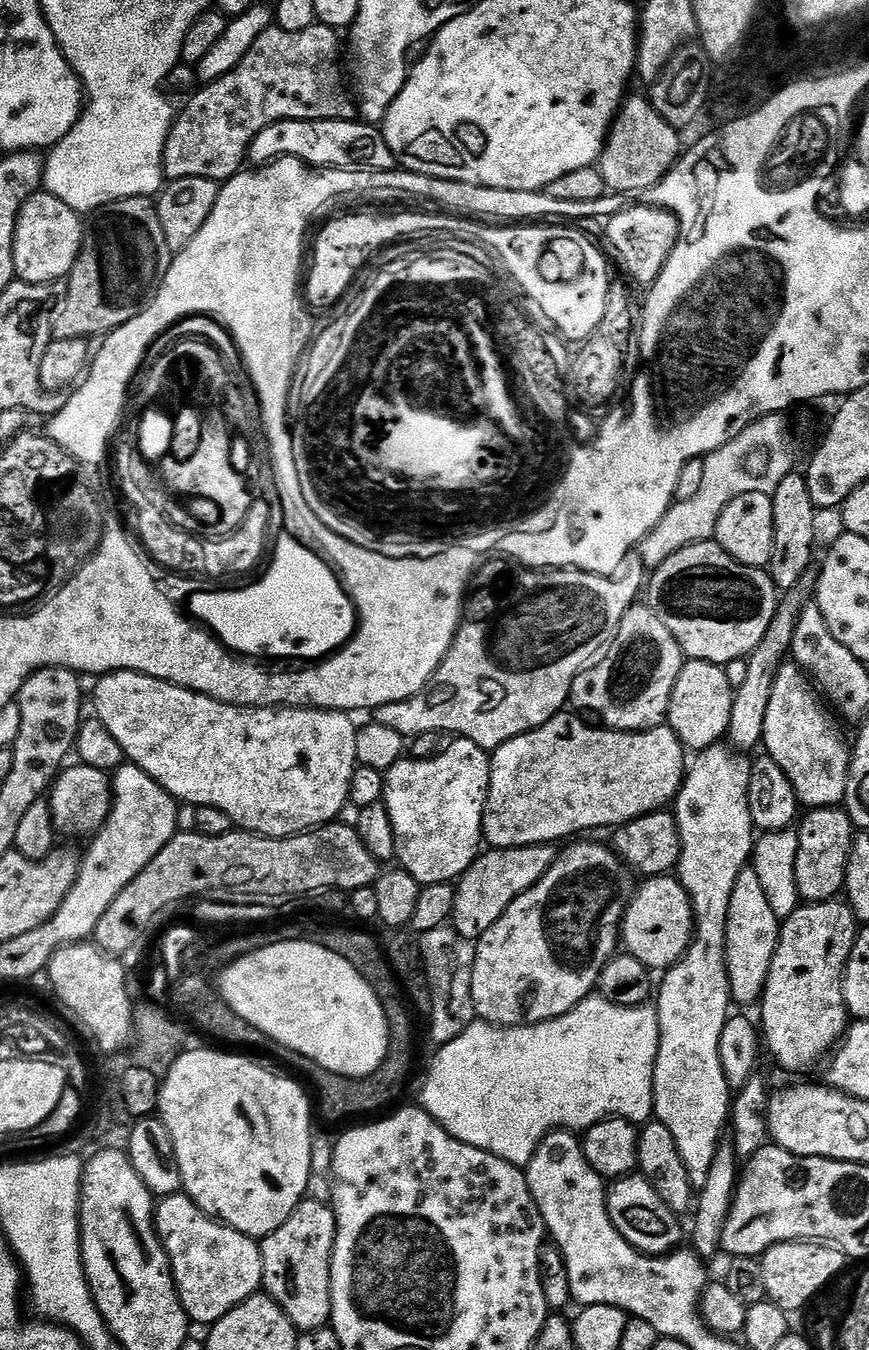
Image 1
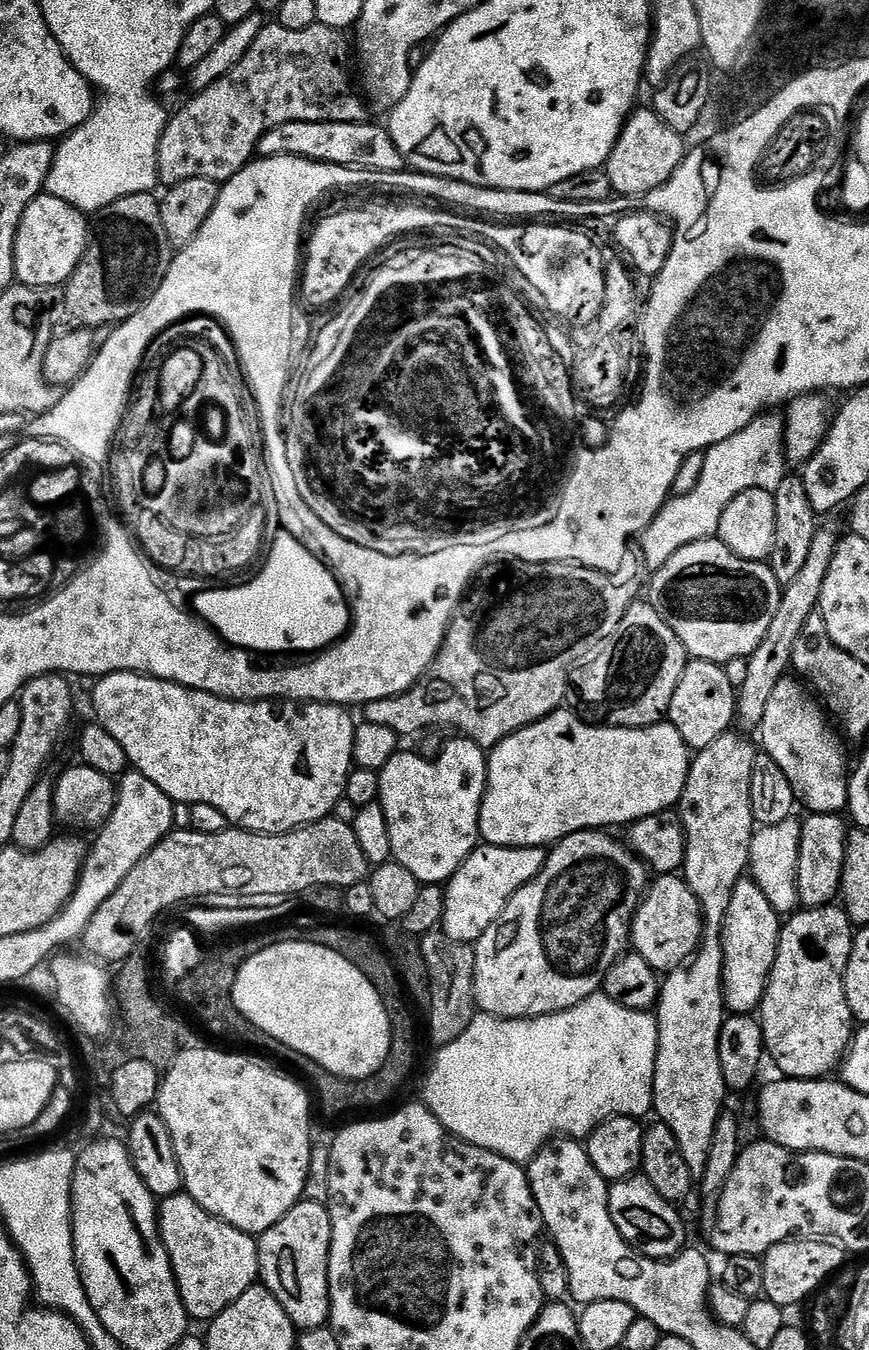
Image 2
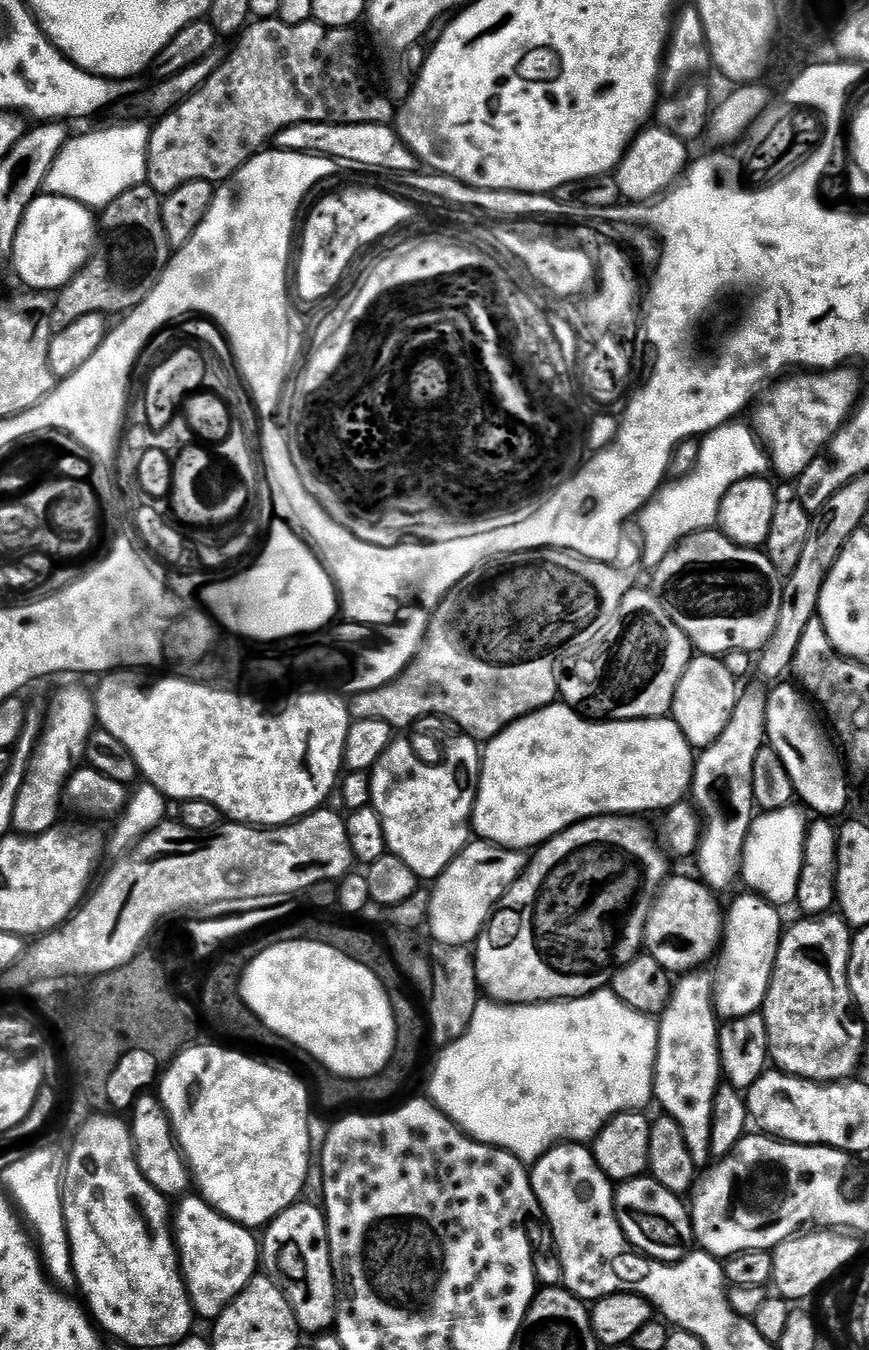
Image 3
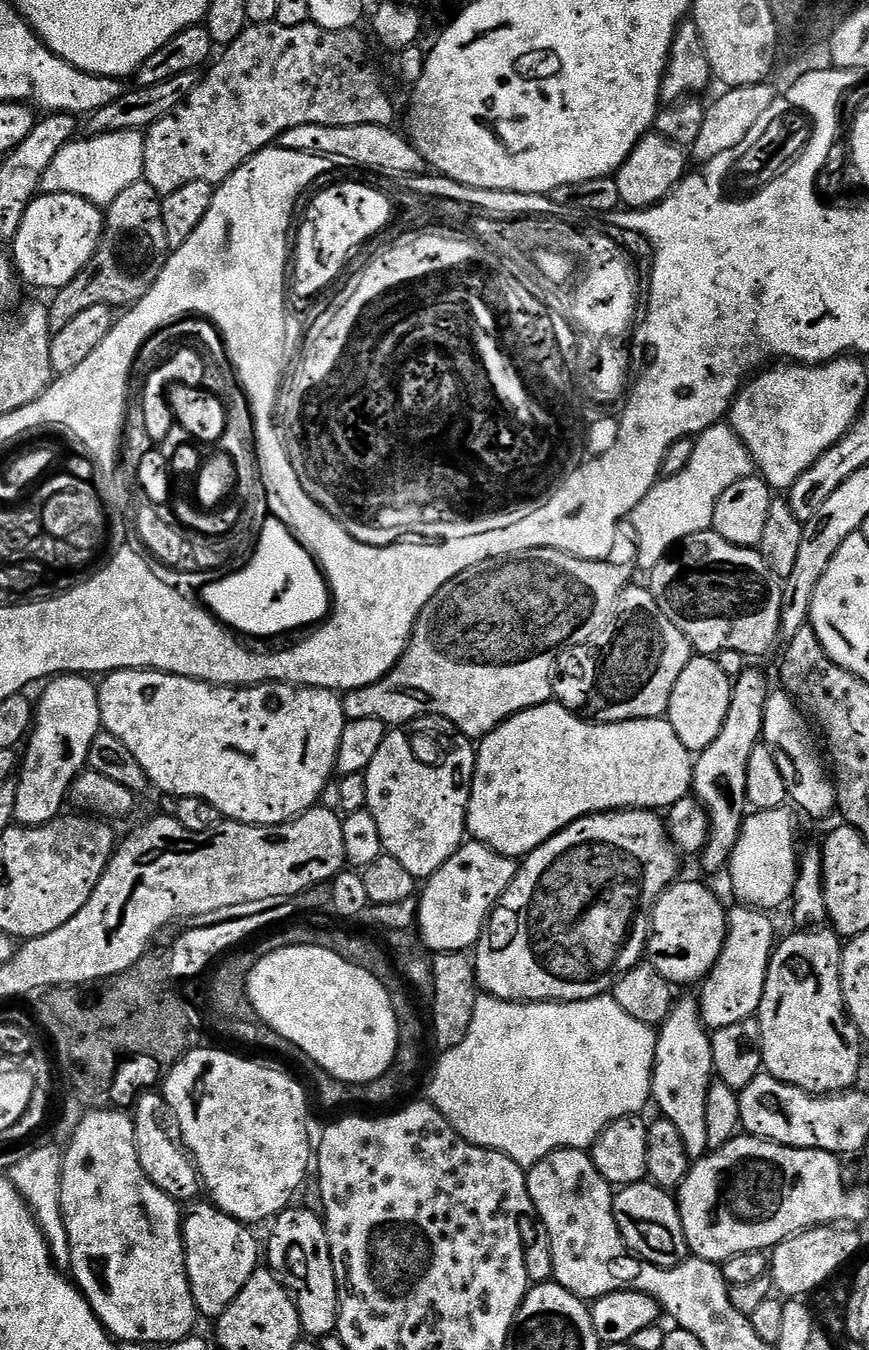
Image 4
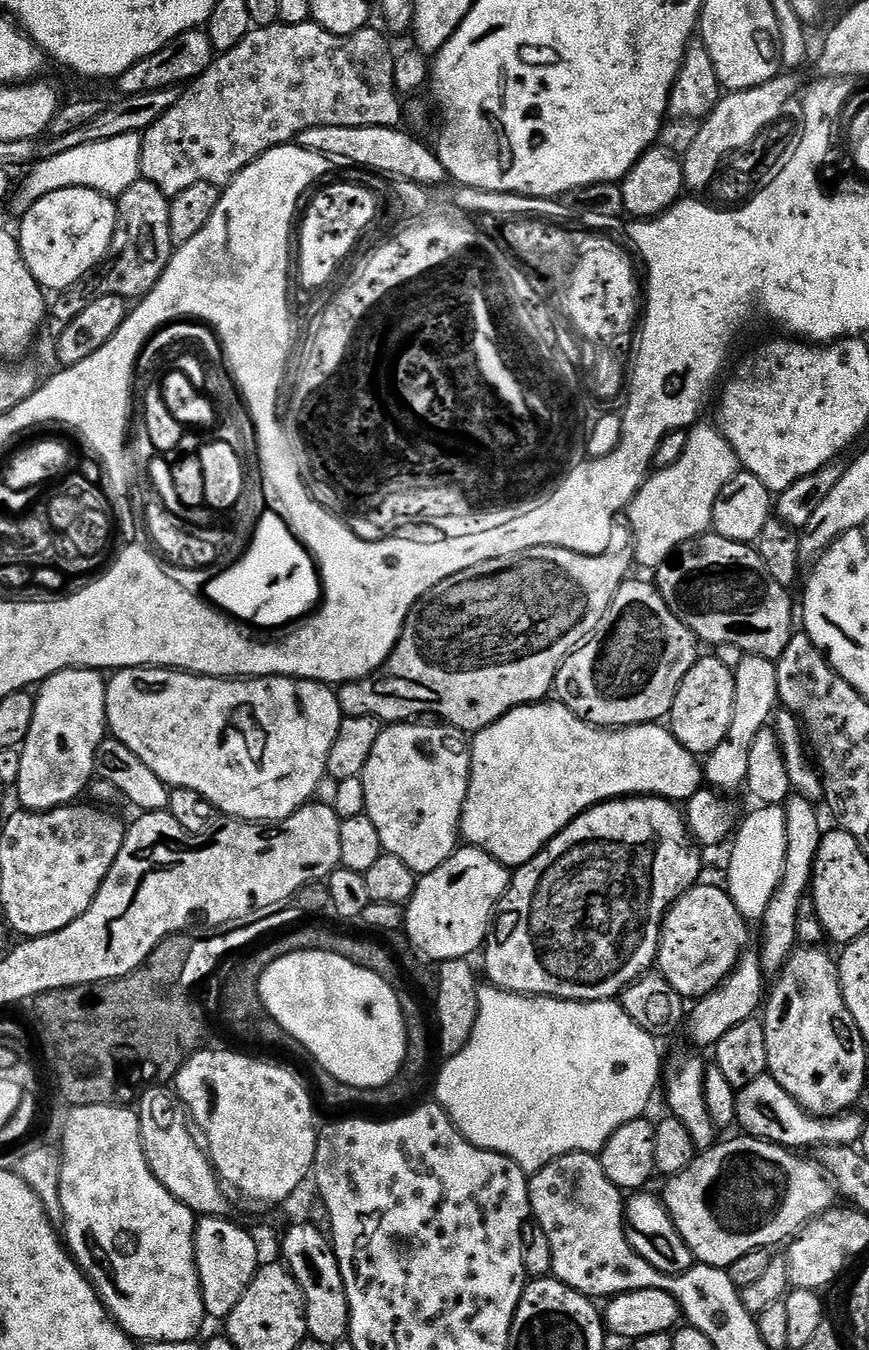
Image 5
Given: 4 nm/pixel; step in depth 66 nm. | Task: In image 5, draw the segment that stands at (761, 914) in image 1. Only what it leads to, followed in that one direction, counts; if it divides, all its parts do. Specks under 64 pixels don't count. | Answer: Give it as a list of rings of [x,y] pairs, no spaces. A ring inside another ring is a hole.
[[[745,951],[736,969],[713,992],[699,997],[693,1003],[696,1004],[693,1008],[691,1005],[690,1015],[686,1020],[689,1038],[698,1047],[711,1049],[720,1041],[722,1034],[726,1034],[726,1030],[738,1026],[738,1022],[753,1019],[761,1011],[762,1001],[766,996],[764,983],[766,983],[766,977],[760,969],[759,955],[755,951]]]

